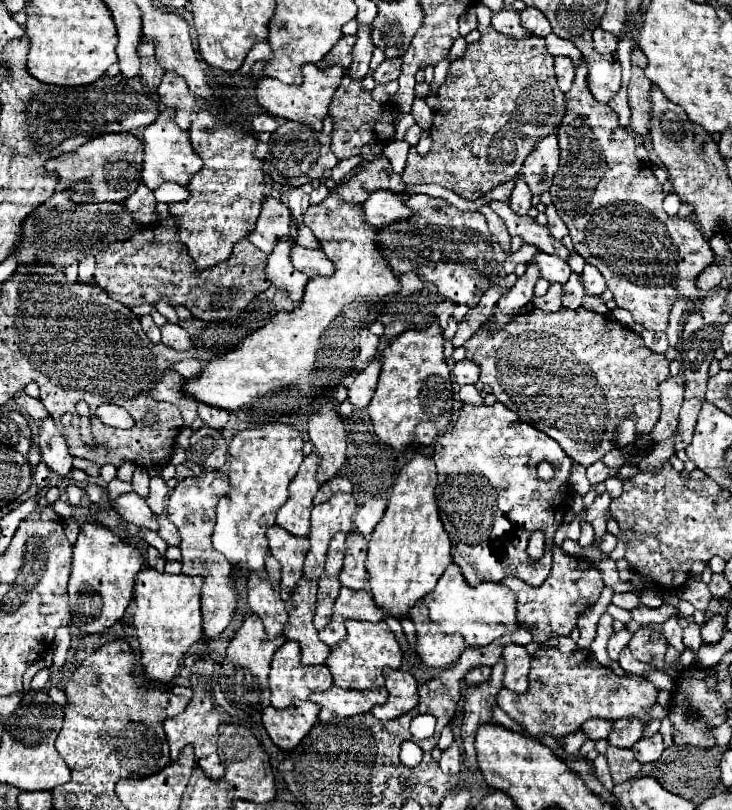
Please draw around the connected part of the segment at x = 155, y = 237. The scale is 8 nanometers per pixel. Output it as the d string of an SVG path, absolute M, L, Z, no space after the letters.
M168 217L168 221L164 225L158 227L140 227L134 235L134 239L130 241L116 241L110 243L108 249L96 257L96 273L94 273L94 281L104 287L108 291L108 295L116 301L120 301L126 307L134 307L134 305L142 305L142 303L154 303L154 301L166 301L168 305L176 307L176 305L184 305L186 309L190 309L190 313L196 319L202 321L232 321L234 317L240 315L240 303L254 299L258 293L266 291L270 287L270 279L266 277L266 259L268 255L262 253L260 249L256 249L246 237L234 245L234 251L230 255L230 259L226 259L220 265L214 265L210 269L196 269L192 267L192 259L186 253L186 247L178 241L178 229L176 229L176 221L174 217Z

